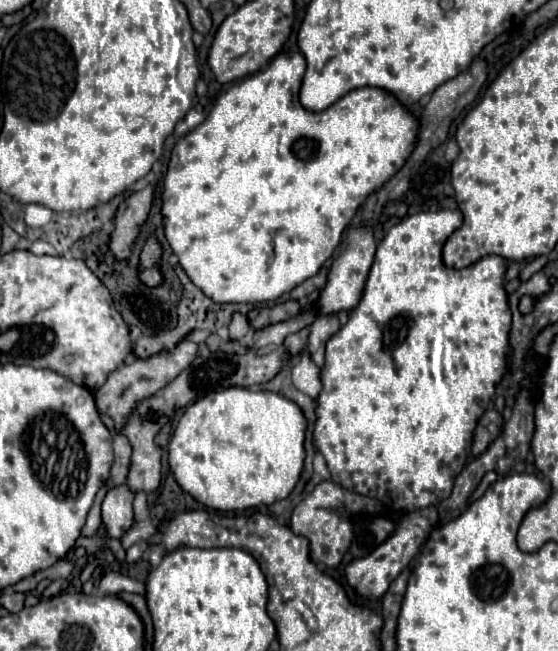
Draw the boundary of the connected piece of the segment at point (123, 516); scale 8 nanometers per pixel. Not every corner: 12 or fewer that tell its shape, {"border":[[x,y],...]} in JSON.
{"border":[[112,488],[102,502],[108,536],[122,538],[132,522],[134,492]]}

